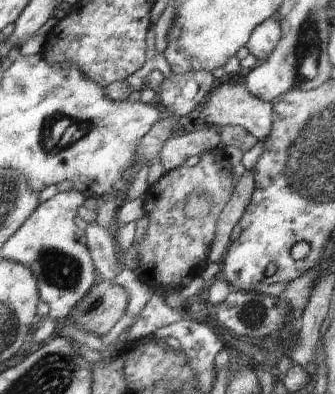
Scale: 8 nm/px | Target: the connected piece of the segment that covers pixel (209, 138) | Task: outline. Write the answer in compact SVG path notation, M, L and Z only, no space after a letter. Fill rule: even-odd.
M207 127L183 136L172 136L160 153L160 161L167 171L180 168L189 157L219 149L224 151L226 143L215 127Z

